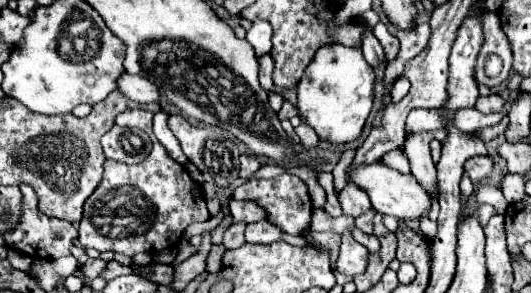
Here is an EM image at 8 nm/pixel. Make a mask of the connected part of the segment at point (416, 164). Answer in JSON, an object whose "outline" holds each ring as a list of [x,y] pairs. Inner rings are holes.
{"outline":[[[429,130],[429,132],[409,132],[403,144],[403,150],[411,162],[411,174],[419,180],[419,184],[431,194],[431,198],[437,196],[437,172],[435,164],[431,162],[429,154],[429,142],[441,140],[445,136],[445,130]]]}

